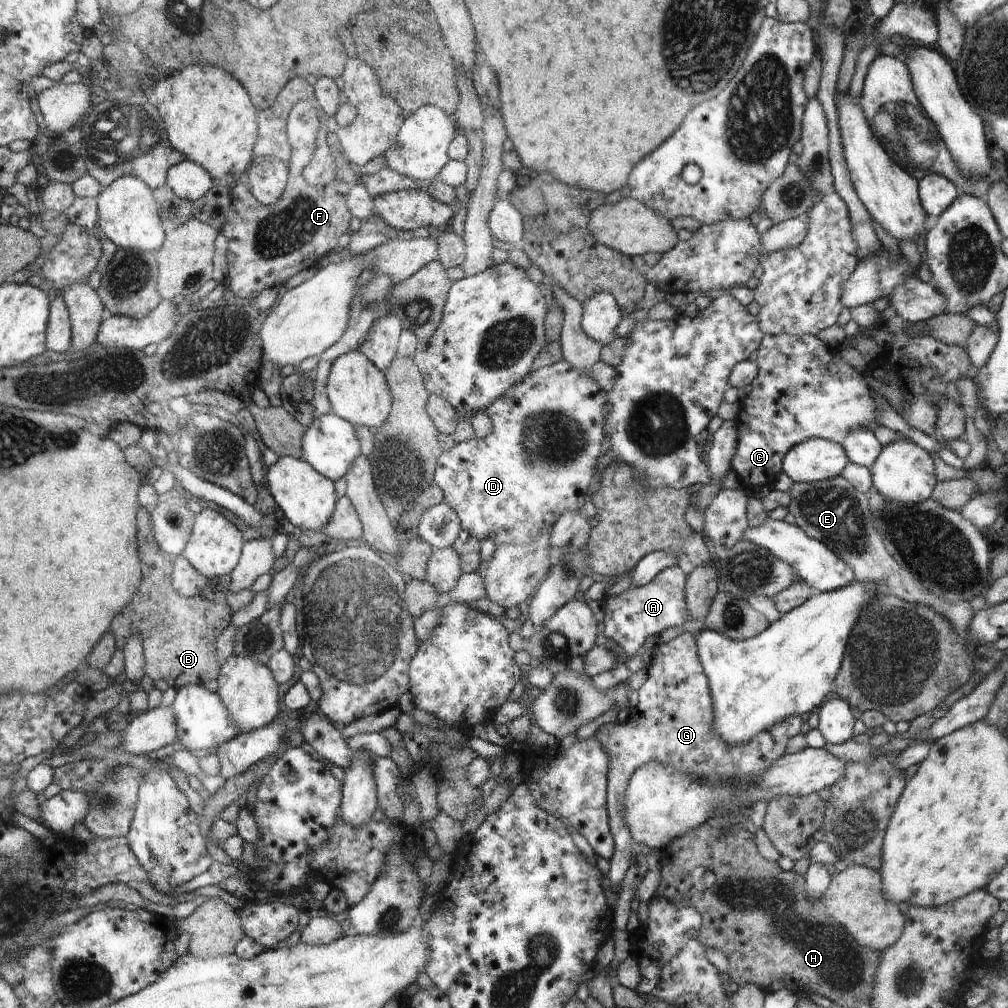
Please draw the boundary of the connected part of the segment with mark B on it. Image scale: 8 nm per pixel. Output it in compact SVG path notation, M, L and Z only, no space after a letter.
M140 508L140 556L143 558L144 580L128 616L116 620L120 644L128 644L133 634L143 638L146 672L154 681L166 680L177 692L194 685L208 684L220 678L223 663L218 656L218 641L224 630L233 624L234 612L225 598L209 600L202 596L185 597L174 584L176 554L164 552L156 540L155 521L147 508Z

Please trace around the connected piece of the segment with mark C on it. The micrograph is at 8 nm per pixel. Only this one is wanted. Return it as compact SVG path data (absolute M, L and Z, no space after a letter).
M814 335L764 336L756 360L758 376L751 382L752 390L740 405L740 412L734 420L738 430L738 446L731 460L731 470L738 476L738 489L751 496L762 487L773 487L776 474L780 474L780 464L790 448L808 439L820 438L841 444L850 432L857 428L875 429L875 402L872 390L860 373L842 362L830 348Z

